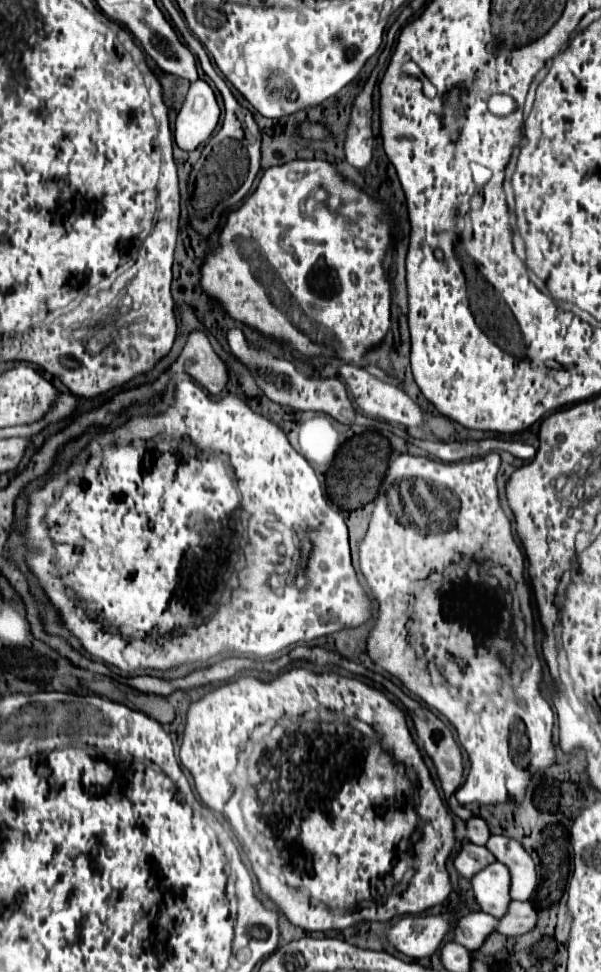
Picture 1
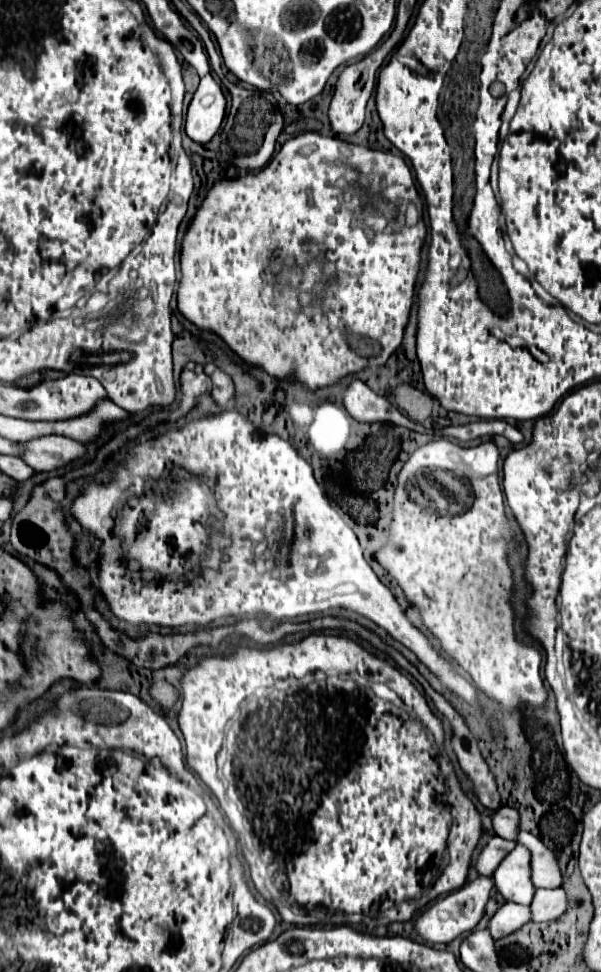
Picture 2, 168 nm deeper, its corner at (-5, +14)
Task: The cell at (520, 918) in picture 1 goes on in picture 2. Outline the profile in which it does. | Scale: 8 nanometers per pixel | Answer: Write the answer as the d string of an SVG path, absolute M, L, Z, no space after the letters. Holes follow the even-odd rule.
M563 887L559 889L537 889L535 899L531 903L533 921L555 921L567 913L571 901Z

